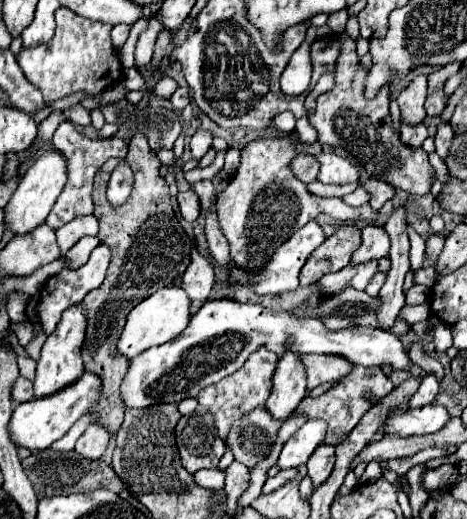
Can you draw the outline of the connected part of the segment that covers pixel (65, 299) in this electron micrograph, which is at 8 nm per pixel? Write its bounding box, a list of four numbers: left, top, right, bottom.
[39,243,111,335]

